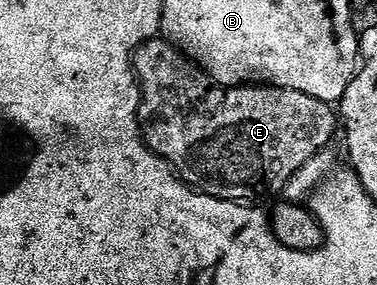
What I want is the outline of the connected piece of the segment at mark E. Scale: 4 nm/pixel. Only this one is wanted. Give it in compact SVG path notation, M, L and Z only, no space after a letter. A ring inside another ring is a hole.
M153 39L140 46L134 54L134 64L136 66L136 79L140 87L140 128L144 134L144 142L150 146L154 152L167 161L173 169L180 175L180 180L185 181L192 188L200 192L217 197L223 201L239 201L241 203L255 202L255 197L272 197L275 193L280 193L292 181L295 173L300 173L328 144L332 141L336 129L338 133L338 113L329 102L322 99L314 99L314 95L302 95L302 91L293 89L273 89L271 87L257 87L249 83L239 87L229 87L218 85L199 65L188 60L171 41L167 39Z

